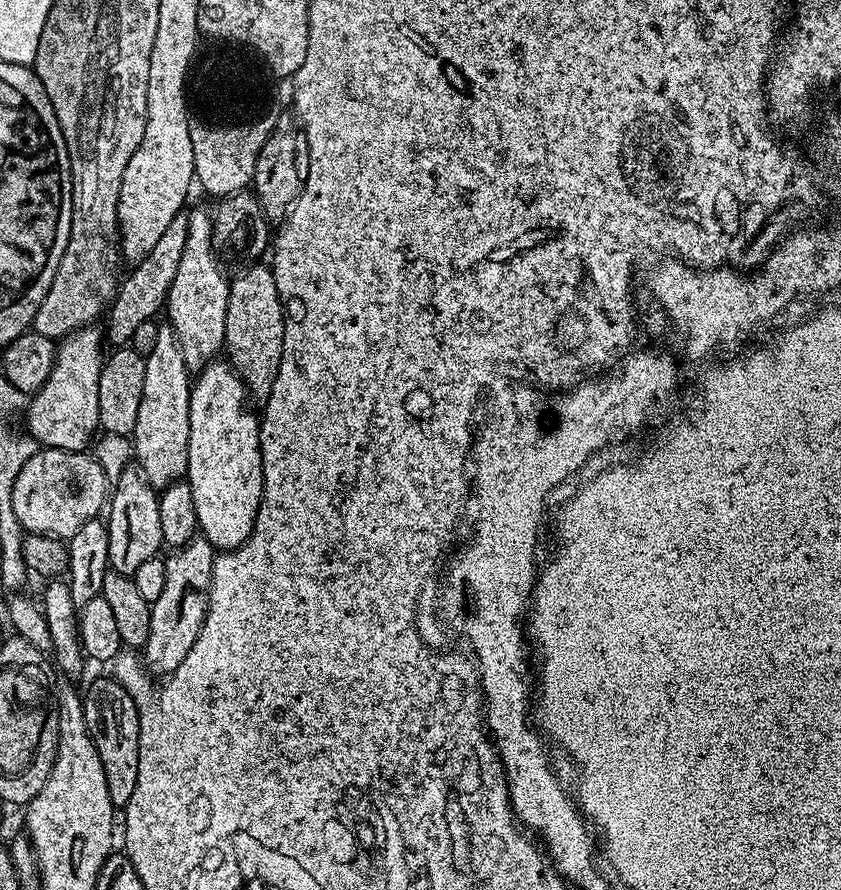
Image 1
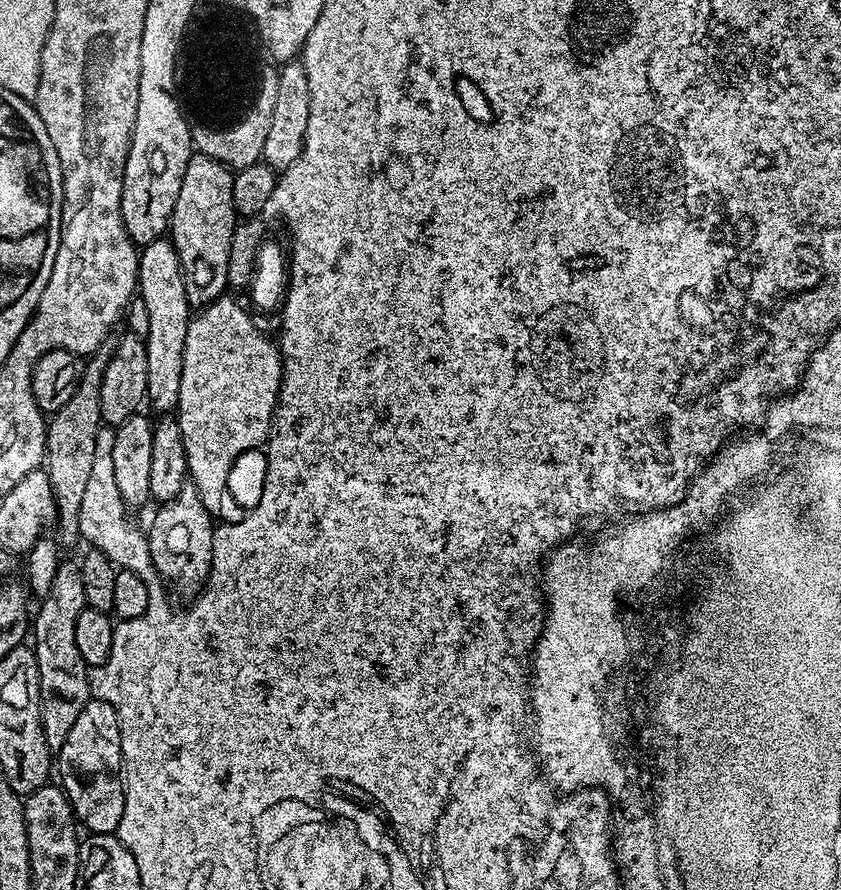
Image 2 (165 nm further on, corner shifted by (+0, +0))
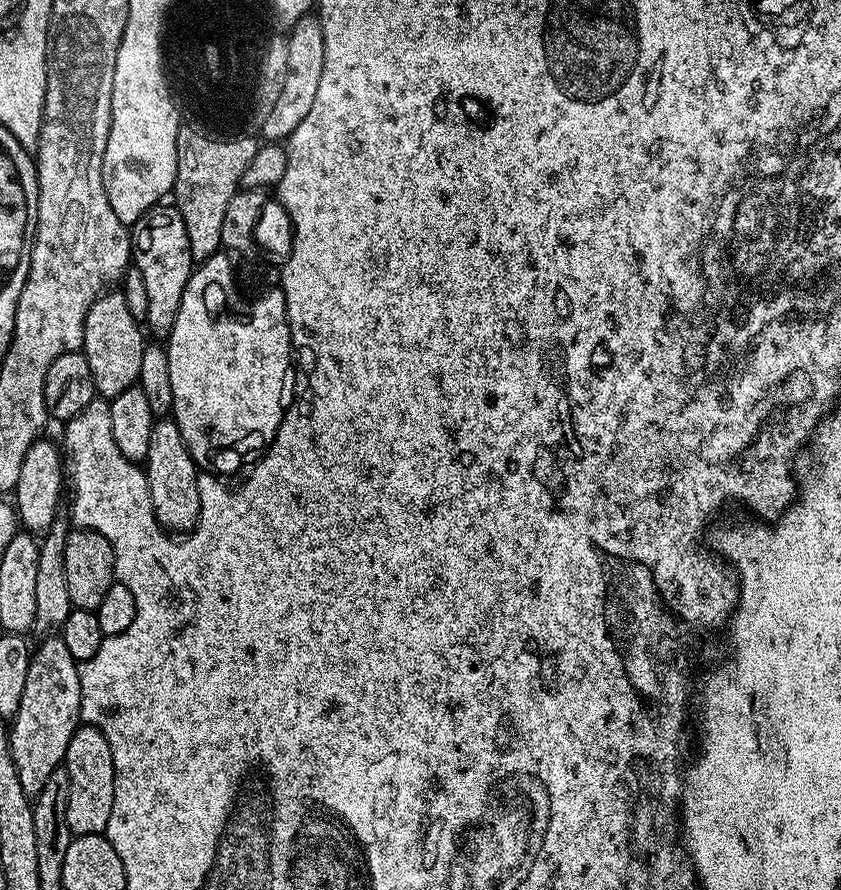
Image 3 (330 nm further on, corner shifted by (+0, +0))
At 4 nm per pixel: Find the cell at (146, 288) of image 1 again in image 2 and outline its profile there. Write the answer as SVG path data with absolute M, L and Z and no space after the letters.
M105 342L96 352L91 353L90 359L85 363L82 378L78 382L78 390L74 390L70 402L66 402L66 406L62 406L62 410L51 413L46 424L48 430L46 446L44 447L46 471L48 480L52 484L52 497L56 499L56 524L58 529L60 528L58 540L61 545L72 544L76 539L79 541L82 536L82 533L78 530L78 510L84 508L86 481L90 479L90 469L94 462L94 446L98 442L98 430L102 427L100 419L102 414L102 378L106 374L106 366L112 357L112 349L113 345Z

